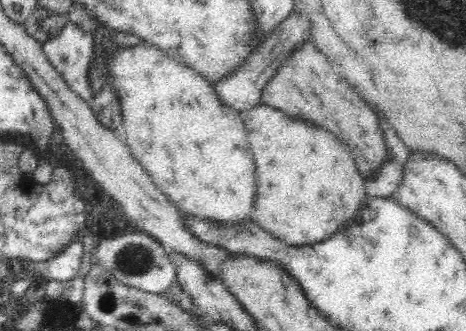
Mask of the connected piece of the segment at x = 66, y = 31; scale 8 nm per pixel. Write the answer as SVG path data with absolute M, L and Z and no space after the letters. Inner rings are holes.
M69 19L64 24L57 37L42 44L42 52L68 87L91 105L94 99L88 82L88 65L94 45L92 32L82 30Z

